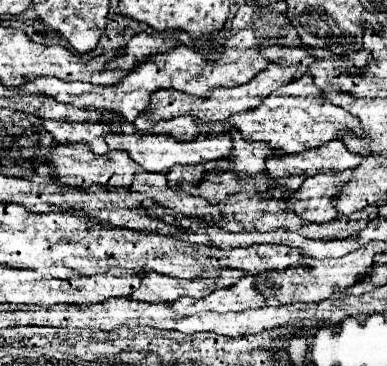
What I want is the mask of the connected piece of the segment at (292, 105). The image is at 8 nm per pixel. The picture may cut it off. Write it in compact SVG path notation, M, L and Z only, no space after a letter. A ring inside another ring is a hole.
M304 75L300 79L282 85L278 91L264 97L256 109L234 113L230 117L230 123L242 133L242 139L266 141L270 143L270 147L282 149L288 155L296 155L306 149L318 147L326 141L332 141L338 137L342 129L352 129L354 133L362 133L358 119L354 115L346 113L342 107L336 107L320 97L320 89L312 83L310 75Z

